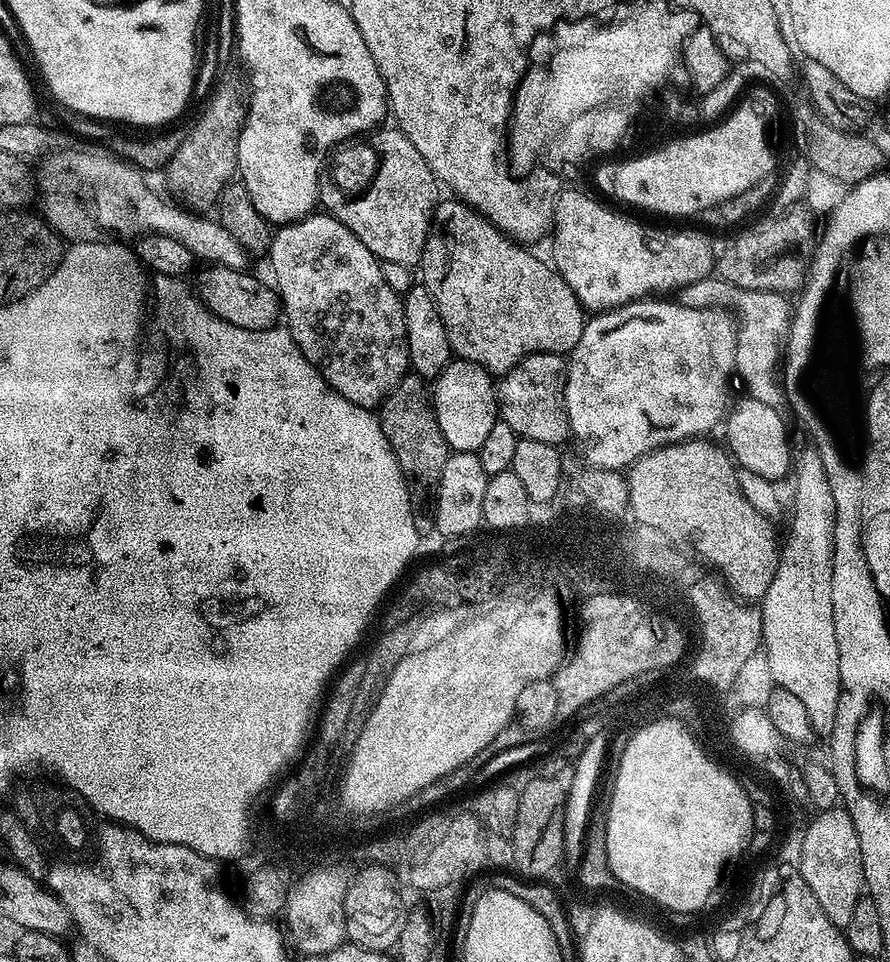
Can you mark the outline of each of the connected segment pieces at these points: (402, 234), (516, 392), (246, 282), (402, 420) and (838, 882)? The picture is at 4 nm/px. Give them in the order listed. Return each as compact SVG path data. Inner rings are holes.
M384 126L384 136L379 136L380 152L384 152L384 168L376 188L356 204L344 204L331 185L320 185L319 203L323 211L333 216L346 230L358 234L366 250L382 262L402 262L402 266L415 269L428 243L432 221L436 215L438 181L430 170L426 158L414 150L414 142L406 138L399 127Z
M530 352L522 358L522 362L518 362L518 366L514 366L510 371L503 373L498 380L498 416L499 419L506 422L506 426L510 426L510 430L516 432L520 438L534 438L534 442L546 442L547 444L563 445L564 439L569 439L570 429L568 426L568 415L564 409L564 391L566 390L566 378L568 377L568 361L559 352Z
M221 264L204 266L200 272L200 277L194 283L195 291L200 297L200 301L211 310L215 316L230 322L234 326L242 326L242 330L266 330L267 328L277 327L278 321L282 316L282 305L275 287L263 284L256 276L251 276L251 271L239 272L233 268L227 268Z
M415 374L403 376L398 386L384 399L383 404L379 405L378 419L382 426L382 434L386 434L405 477L413 481L439 481L442 466L446 466L450 449L436 421L436 411L432 409L430 388L425 377Z
M835 806L820 815L813 824L807 840L816 844L816 860L820 860L820 872L828 874L830 894L832 894L832 914L824 912L834 926L841 930L847 929L850 918L854 914L854 906L862 899L865 891L864 855L858 838L858 830L854 826L854 818L848 813L847 807Z

